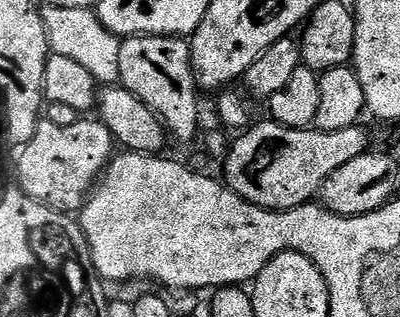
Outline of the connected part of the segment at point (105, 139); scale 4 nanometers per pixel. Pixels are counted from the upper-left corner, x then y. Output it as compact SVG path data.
M80 118L64 128L40 119L33 138L17 156L17 175L24 196L58 212L75 214L82 209L117 148L102 120L87 119L91 118Z

